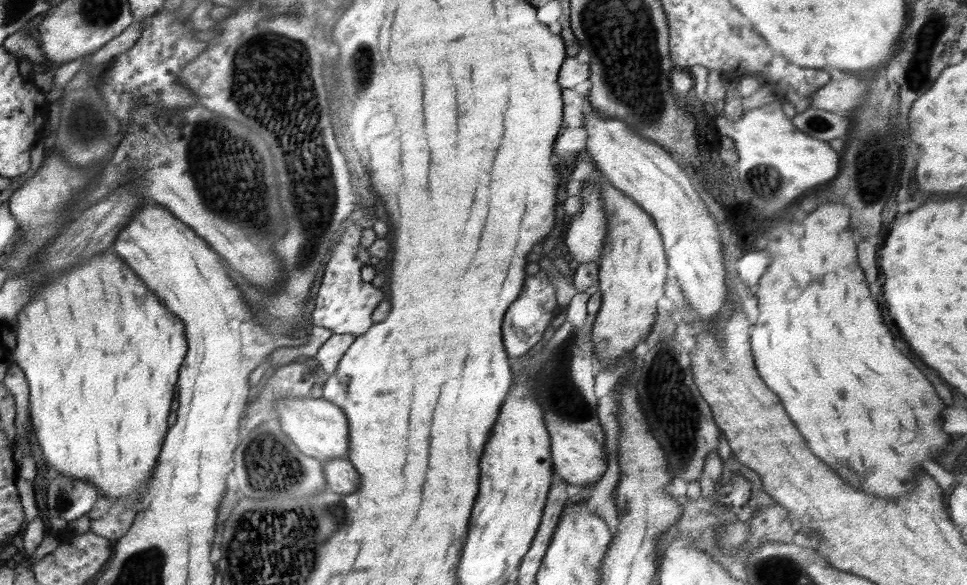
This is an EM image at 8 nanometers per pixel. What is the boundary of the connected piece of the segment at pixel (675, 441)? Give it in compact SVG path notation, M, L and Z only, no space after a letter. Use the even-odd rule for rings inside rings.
M656 313L656 320L652 325L650 334L646 337L648 351L644 356L644 365L638 370L635 386L639 392L638 401L642 406L642 413L651 427L652 435L660 442L666 452L668 460L668 472L680 475L673 475L673 480L682 478L687 483L692 480L700 480L702 469L704 469L704 458L708 452L717 452L719 446L719 428L715 424L713 414L708 403L699 393L696 383L692 378L692 367L690 367L689 351L682 347L680 341L676 341L677 321L672 320L673 313Z

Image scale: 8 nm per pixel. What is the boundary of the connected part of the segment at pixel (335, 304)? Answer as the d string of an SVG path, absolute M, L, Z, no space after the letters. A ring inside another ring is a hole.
M358 222L346 224L339 234L338 240L331 249L330 261L326 264L324 276L316 298L316 305L312 313L312 322L316 326L324 326L336 334L364 334L373 326L372 313L378 303L384 300L384 293L370 282L360 278L360 266L356 252L361 242L362 225Z

